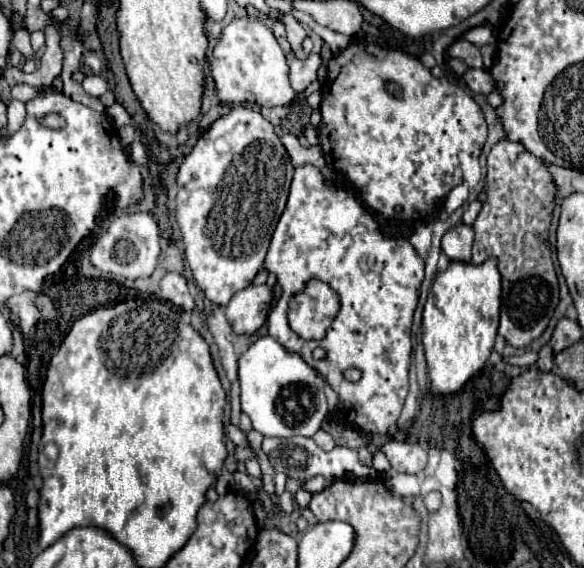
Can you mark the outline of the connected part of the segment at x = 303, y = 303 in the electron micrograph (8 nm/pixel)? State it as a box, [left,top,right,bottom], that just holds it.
[290,281,338,341]

